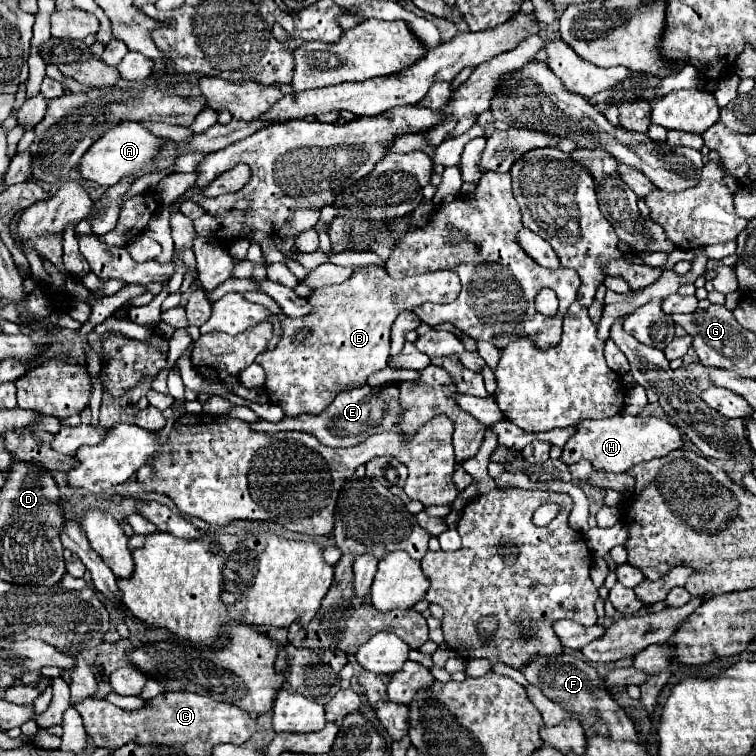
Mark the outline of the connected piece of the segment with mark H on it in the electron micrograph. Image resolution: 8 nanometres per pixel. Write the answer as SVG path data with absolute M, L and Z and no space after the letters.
M621 412L621 414L615 414L615 416L605 418L605 420L579 422L575 434L563 446L563 454L559 460L567 466L581 462L581 460L587 460L593 464L595 470L627 472L631 466L635 466L639 462L663 458L681 446L683 446L681 434L669 422L655 418L655 416L643 418L643 416L629 416L629 414Z

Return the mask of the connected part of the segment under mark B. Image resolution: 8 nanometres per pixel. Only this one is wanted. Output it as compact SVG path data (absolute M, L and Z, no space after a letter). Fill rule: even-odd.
M369 266L369 268L357 268L355 274L337 286L325 286L315 290L309 296L309 302L313 306L313 312L303 318L289 318L285 314L279 314L283 336L275 350L265 350L257 356L255 362L259 362L267 372L265 390L269 392L269 398L273 404L281 406L285 414L297 416L297 414L319 414L333 402L333 398L339 392L363 386L367 376L383 370L389 362L389 334L395 318L403 310L413 310L413 306L421 306L425 302L453 302L461 290L461 282L457 274L453 272L431 272L423 276L413 278L401 278L393 280L383 266ZM301 328L309 328L309 336L303 342L293 342L295 334Z

